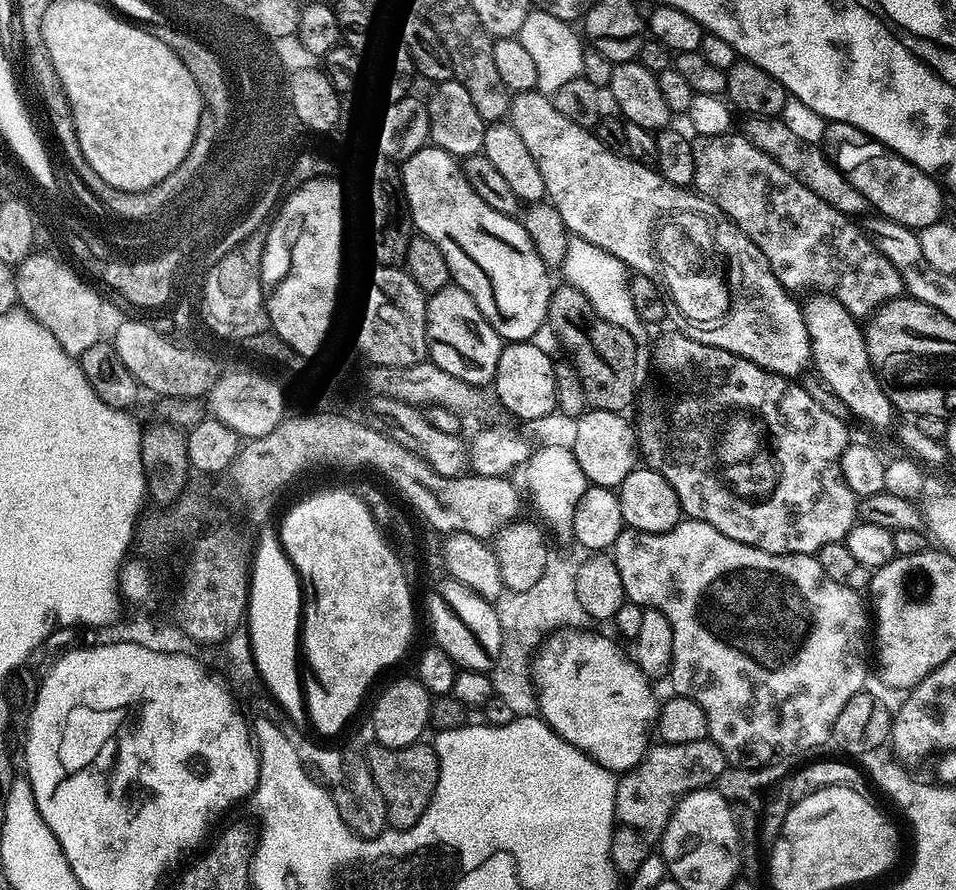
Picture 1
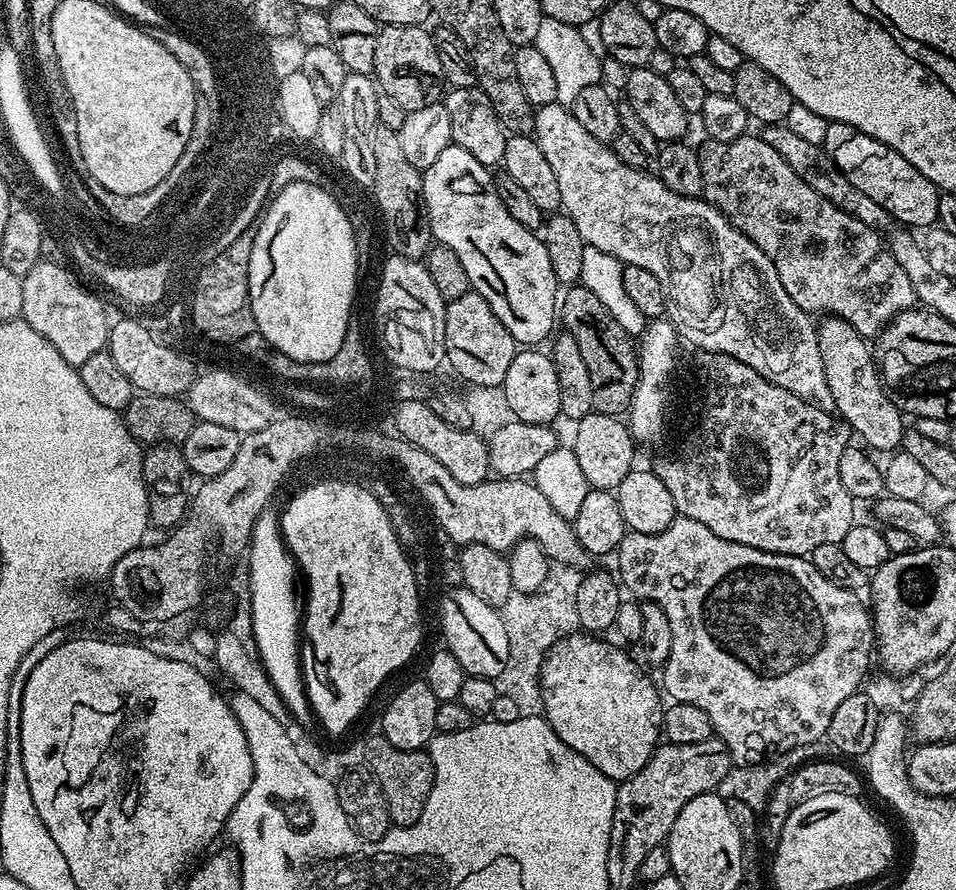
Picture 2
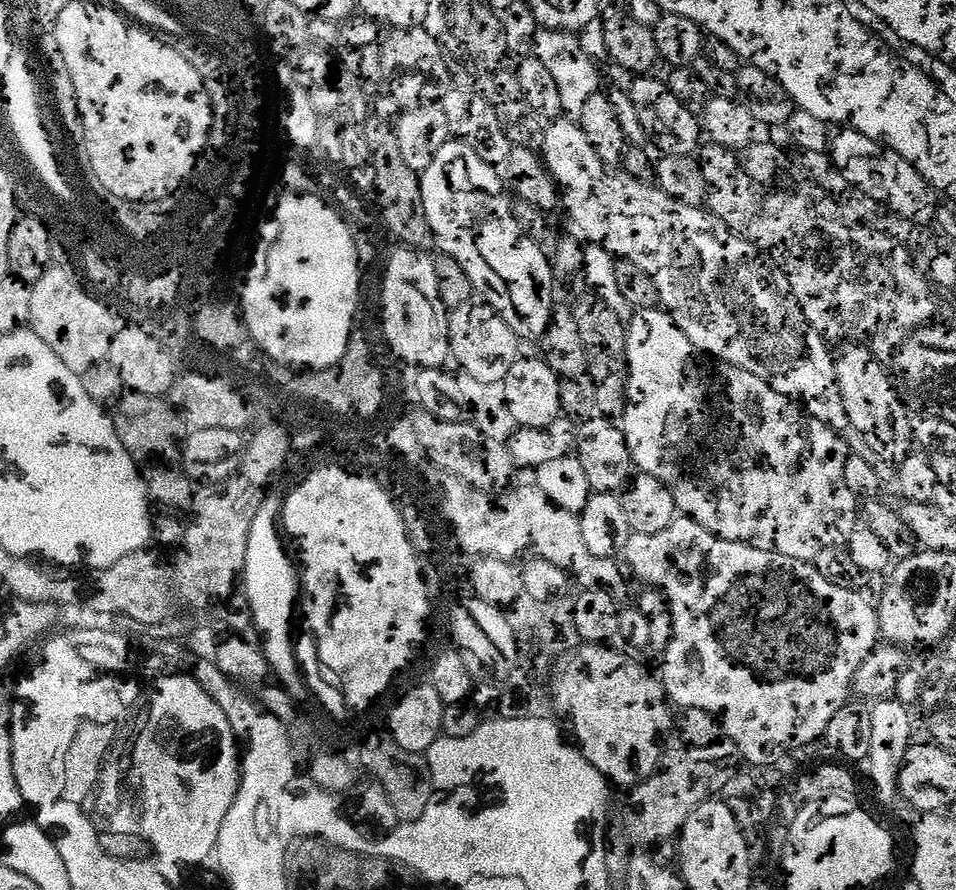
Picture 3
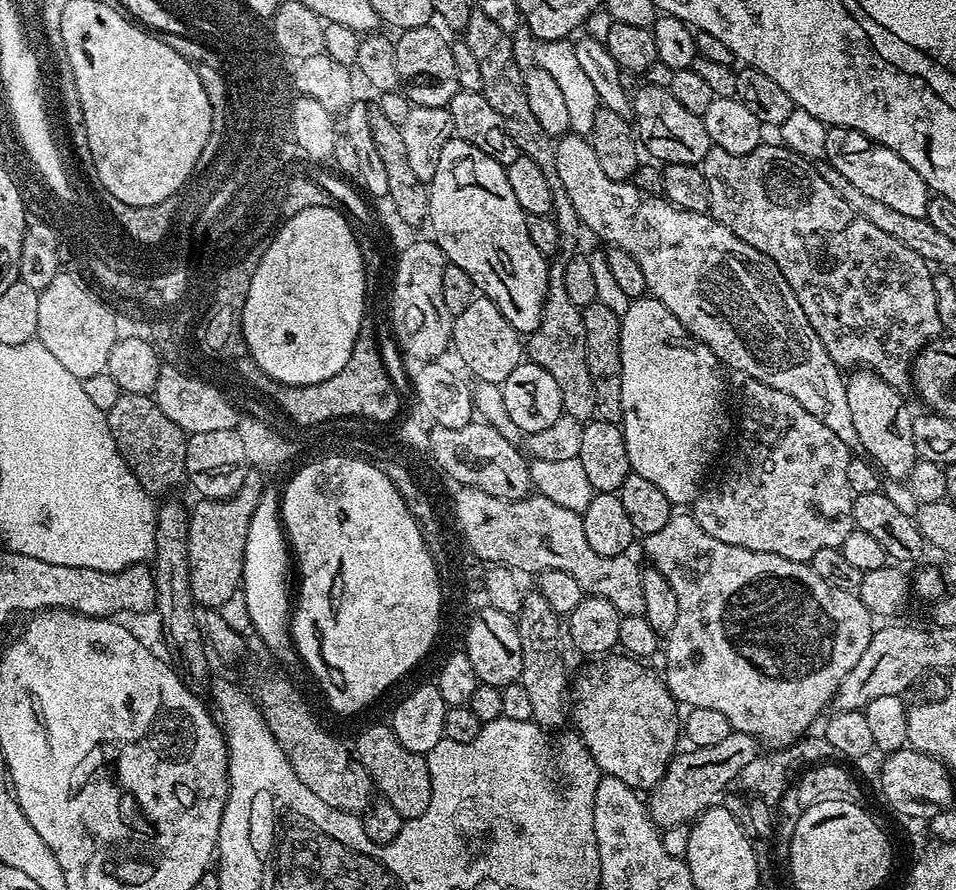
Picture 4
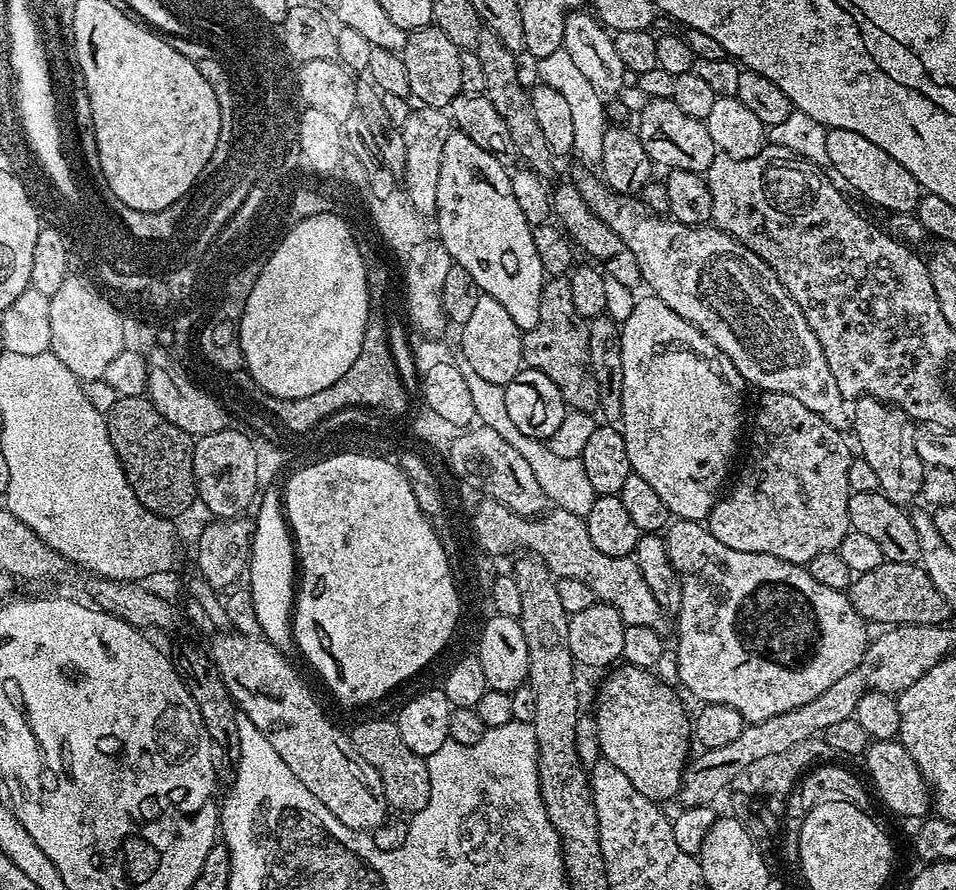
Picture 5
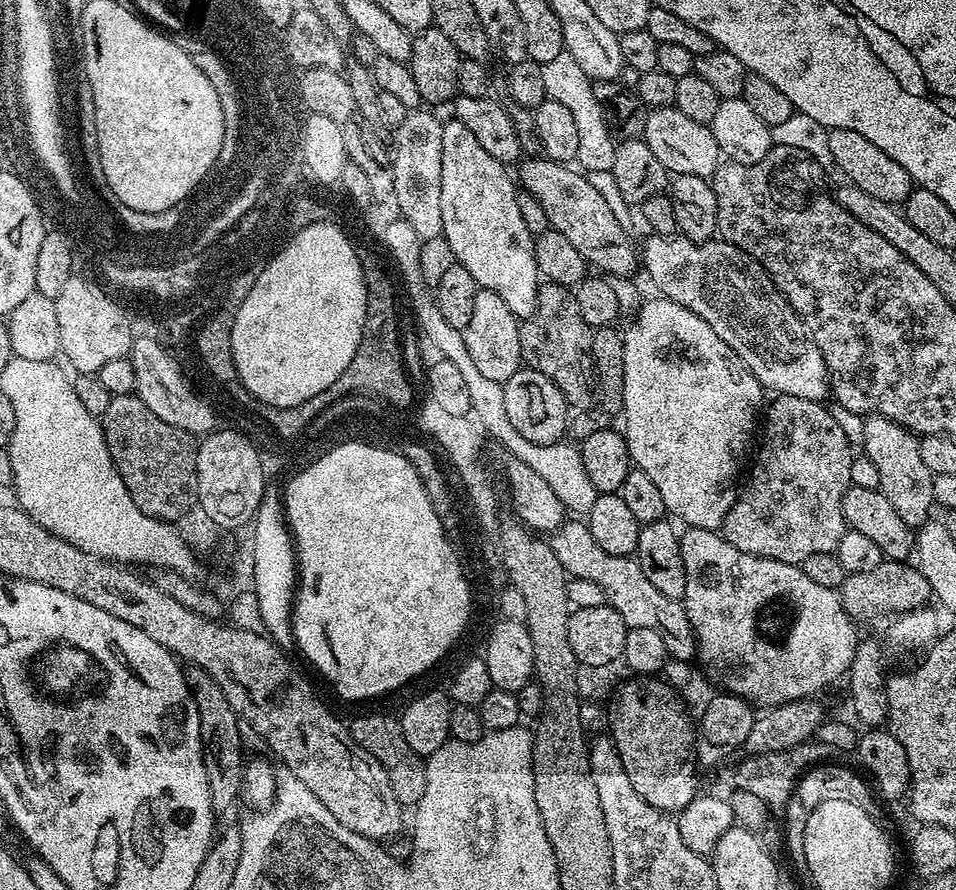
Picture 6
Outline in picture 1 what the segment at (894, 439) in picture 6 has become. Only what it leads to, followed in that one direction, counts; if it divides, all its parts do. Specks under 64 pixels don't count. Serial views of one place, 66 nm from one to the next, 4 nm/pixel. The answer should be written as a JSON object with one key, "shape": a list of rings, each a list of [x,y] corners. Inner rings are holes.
{"shape":[[[817,291],[808,301],[803,301],[802,311],[804,321],[806,322],[806,334],[811,342],[811,365],[816,368],[817,377],[828,387],[835,396],[843,402],[845,409],[858,416],[860,419],[882,428],[888,427],[894,418],[894,409],[889,402],[888,393],[884,391],[880,381],[877,379],[875,372],[871,368],[869,355],[866,354],[866,346],[862,324],[857,317],[850,315],[846,306],[838,302],[836,297],[823,291]]]}

